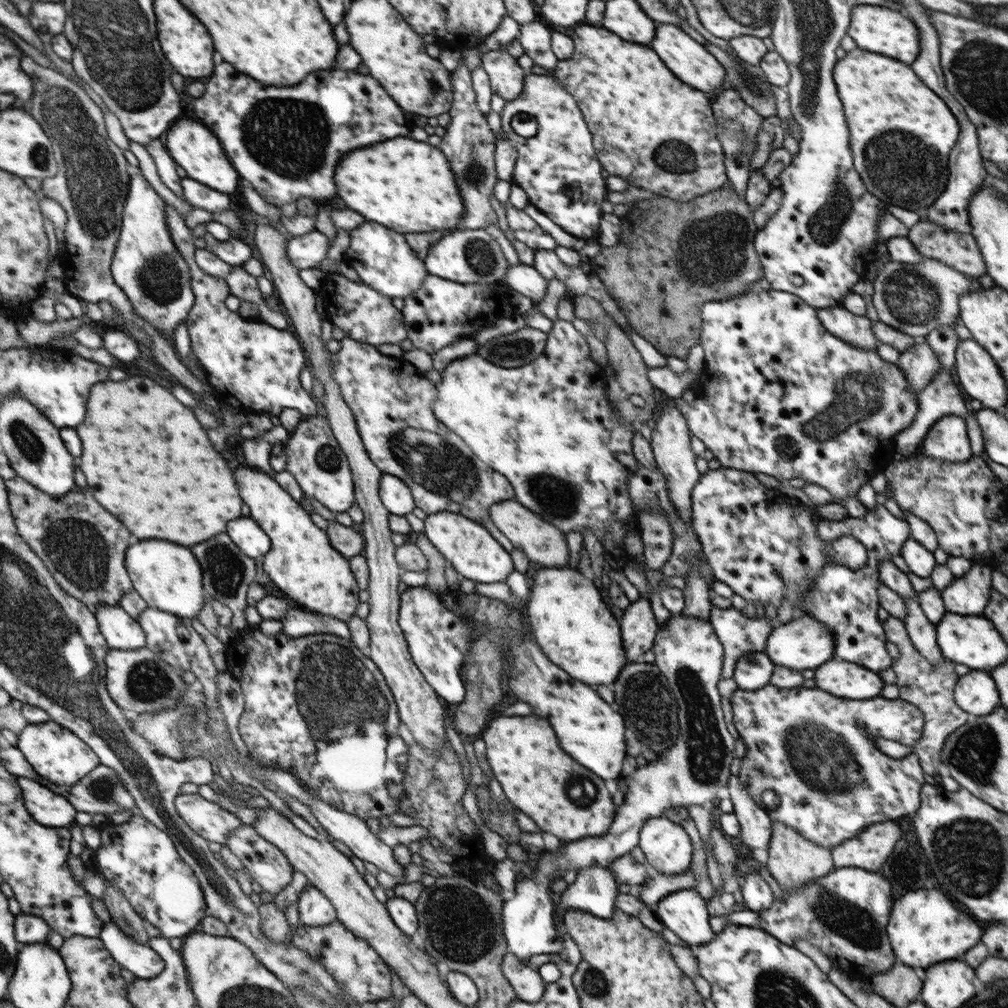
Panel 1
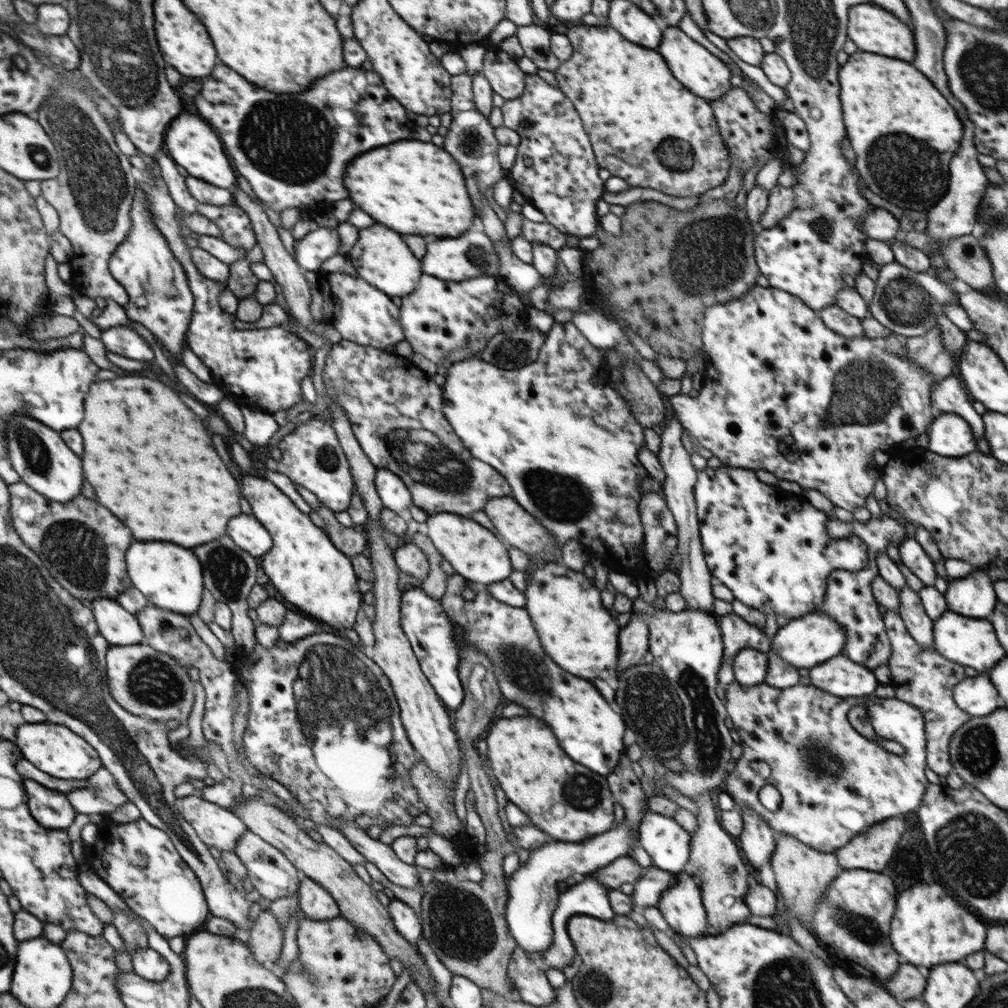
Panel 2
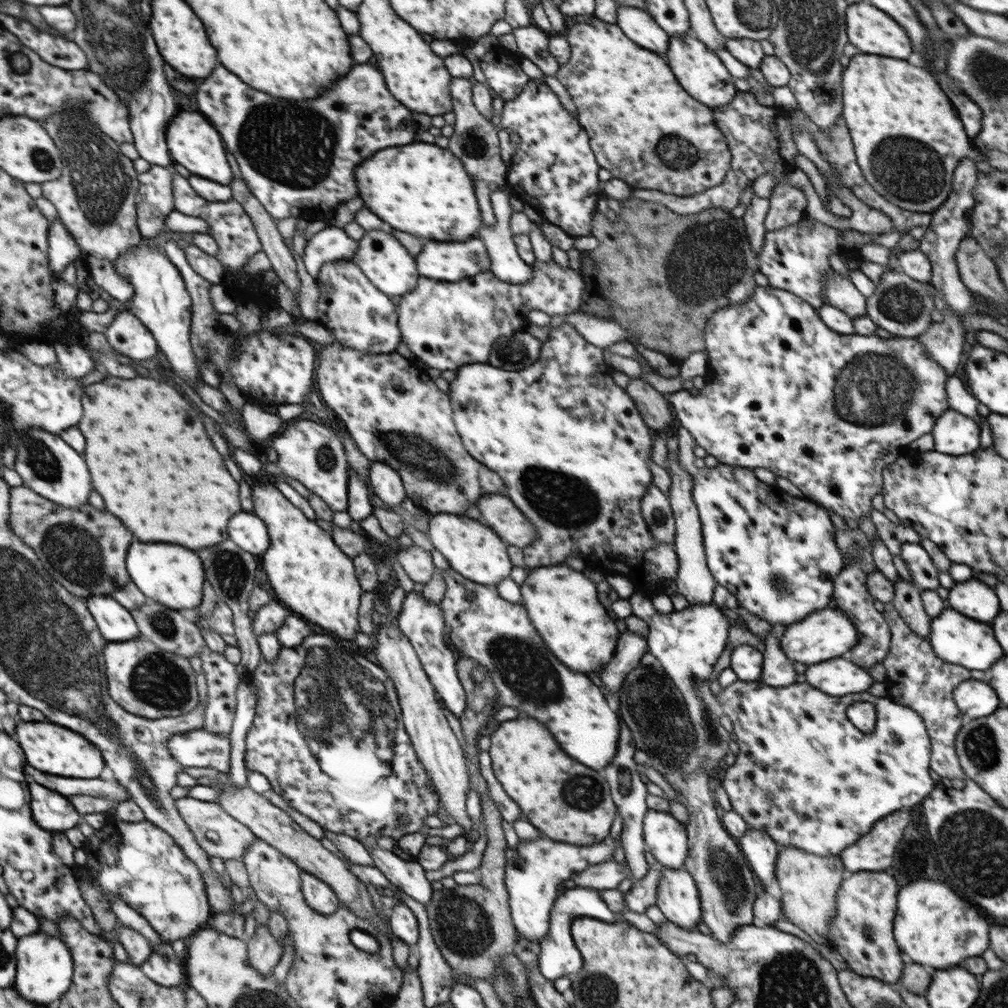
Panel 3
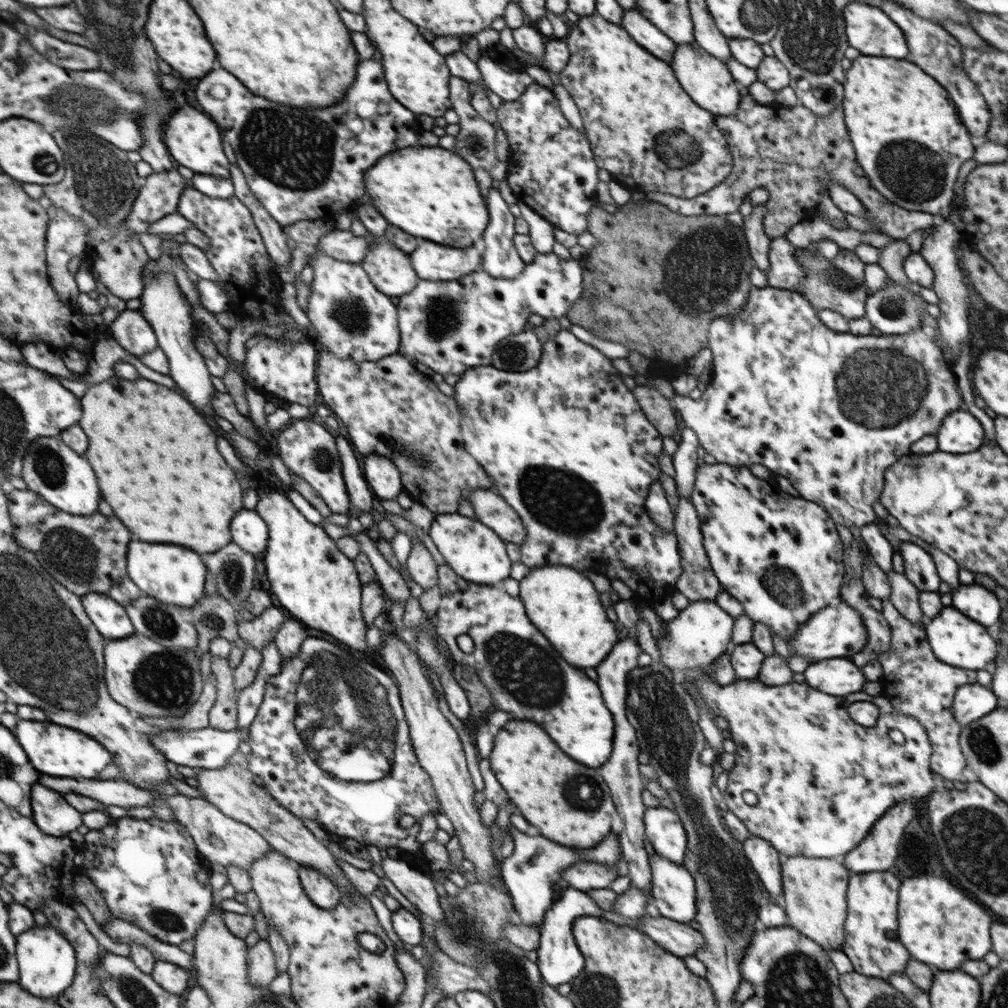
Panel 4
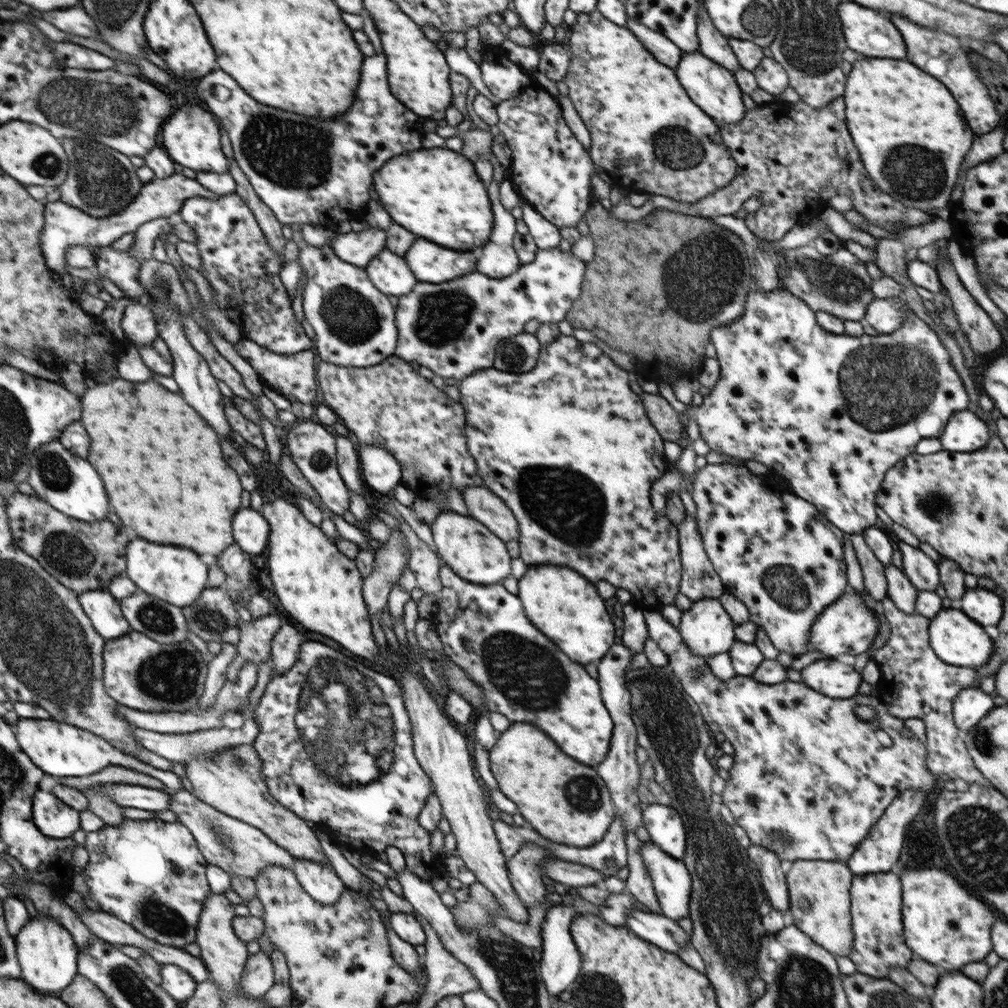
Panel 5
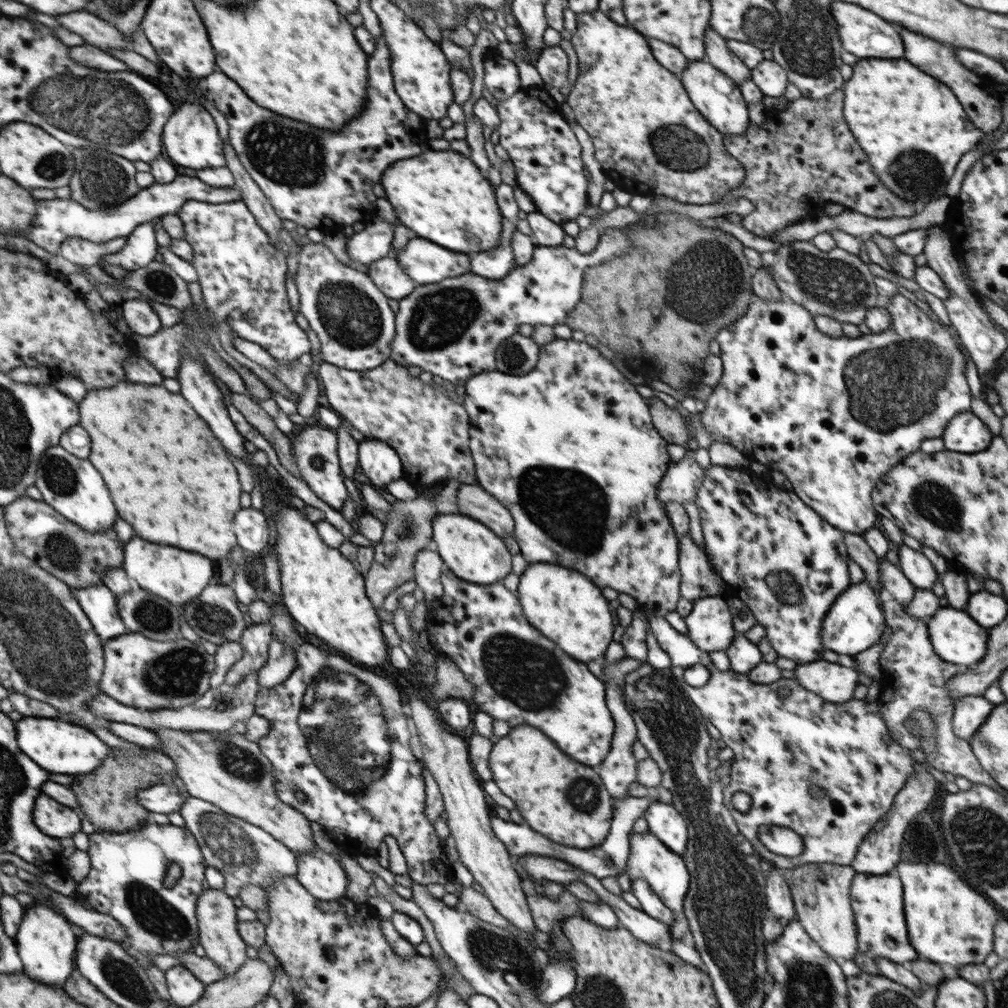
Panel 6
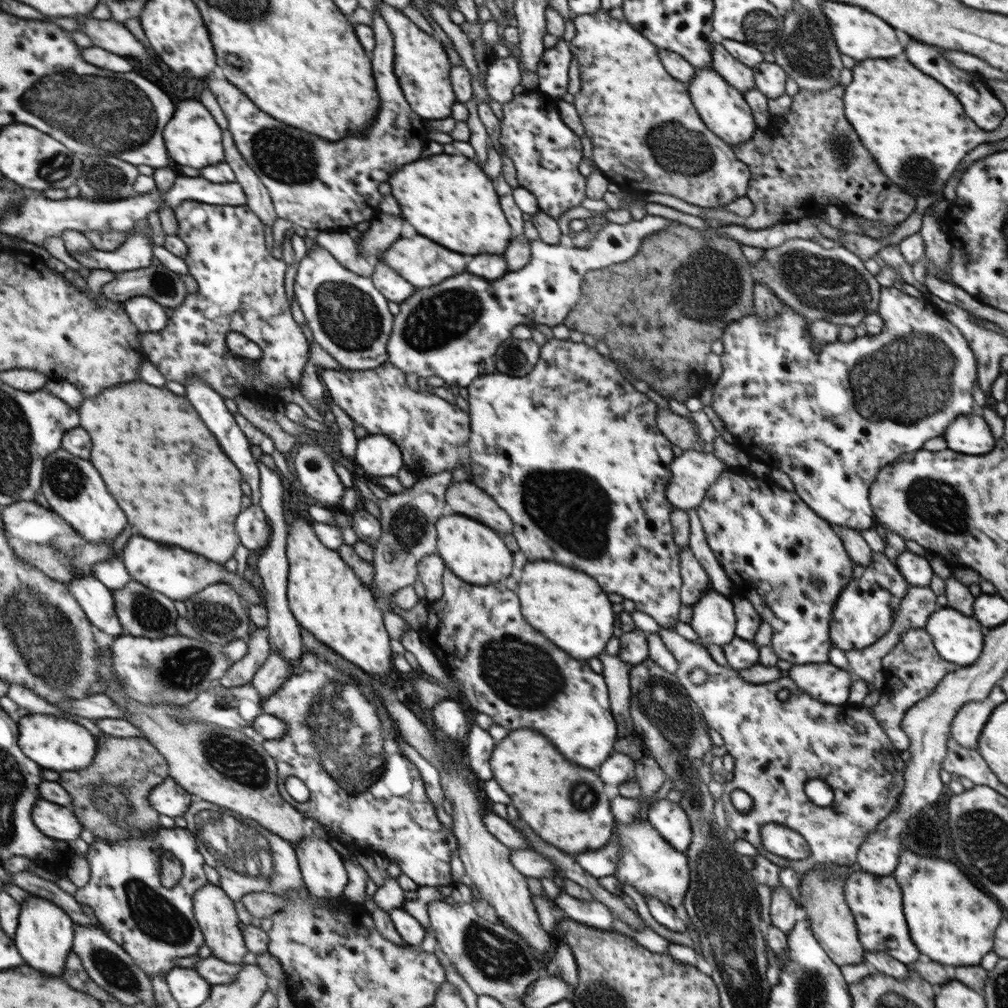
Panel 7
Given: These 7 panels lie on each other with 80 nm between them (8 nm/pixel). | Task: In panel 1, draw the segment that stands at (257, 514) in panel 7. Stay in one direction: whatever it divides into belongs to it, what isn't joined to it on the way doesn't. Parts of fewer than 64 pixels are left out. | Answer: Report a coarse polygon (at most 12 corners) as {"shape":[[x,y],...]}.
{"shape":[[252,517],[236,518],[226,532],[250,558],[271,549]]}

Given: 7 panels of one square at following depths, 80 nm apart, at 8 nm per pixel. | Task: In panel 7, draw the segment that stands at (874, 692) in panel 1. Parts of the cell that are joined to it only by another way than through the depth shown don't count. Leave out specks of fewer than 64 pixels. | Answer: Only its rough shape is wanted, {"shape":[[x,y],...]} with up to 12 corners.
{"shape":[[829,662],[793,665],[796,686],[824,704],[847,702],[854,675]]}

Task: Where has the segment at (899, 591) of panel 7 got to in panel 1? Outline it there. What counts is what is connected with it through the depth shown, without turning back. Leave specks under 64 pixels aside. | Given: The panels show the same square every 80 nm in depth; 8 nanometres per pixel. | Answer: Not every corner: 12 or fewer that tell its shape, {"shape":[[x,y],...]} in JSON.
{"shape":[[905,598],[903,618],[913,645],[933,665],[945,660],[937,625],[916,599]]}

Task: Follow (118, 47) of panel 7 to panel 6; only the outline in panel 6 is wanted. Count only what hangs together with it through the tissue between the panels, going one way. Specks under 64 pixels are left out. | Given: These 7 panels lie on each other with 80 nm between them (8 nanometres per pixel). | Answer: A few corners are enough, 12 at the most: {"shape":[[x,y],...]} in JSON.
{"shape":[[88,12],[56,16],[58,22],[98,48],[126,50],[112,24]]}

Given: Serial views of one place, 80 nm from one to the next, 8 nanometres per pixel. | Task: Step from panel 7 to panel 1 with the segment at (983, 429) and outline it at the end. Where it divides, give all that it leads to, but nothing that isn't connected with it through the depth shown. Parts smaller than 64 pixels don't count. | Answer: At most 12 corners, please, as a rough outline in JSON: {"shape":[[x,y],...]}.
{"shape":[[939,418],[925,435],[921,453],[942,462],[973,456],[967,423]]}

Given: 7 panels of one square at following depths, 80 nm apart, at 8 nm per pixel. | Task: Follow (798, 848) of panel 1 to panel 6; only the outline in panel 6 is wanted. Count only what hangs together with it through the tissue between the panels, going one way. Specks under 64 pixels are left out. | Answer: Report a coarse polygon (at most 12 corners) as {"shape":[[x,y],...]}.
{"shape":[[808,863],[789,882],[822,951],[854,961],[852,865]]}

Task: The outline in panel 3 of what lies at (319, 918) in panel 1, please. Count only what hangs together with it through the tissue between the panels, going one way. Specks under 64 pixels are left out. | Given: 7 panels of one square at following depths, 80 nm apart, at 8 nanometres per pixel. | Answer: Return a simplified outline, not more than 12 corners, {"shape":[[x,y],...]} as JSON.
{"shape":[[301,871],[304,902],[320,914],[339,907],[334,890]]}

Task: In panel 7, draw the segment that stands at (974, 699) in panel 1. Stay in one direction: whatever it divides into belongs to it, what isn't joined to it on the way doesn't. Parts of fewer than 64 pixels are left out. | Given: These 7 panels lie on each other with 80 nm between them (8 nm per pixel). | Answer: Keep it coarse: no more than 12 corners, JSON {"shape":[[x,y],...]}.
{"shape":[[967,702],[954,717],[951,736],[966,748],[977,748],[993,709]]}

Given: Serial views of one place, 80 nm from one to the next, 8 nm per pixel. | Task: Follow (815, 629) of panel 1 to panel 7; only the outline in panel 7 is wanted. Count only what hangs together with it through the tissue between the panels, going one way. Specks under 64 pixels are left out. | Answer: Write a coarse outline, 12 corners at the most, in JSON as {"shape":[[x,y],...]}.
{"shape":[[861,578],[832,611],[831,646],[875,644],[893,624],[889,590]]}

